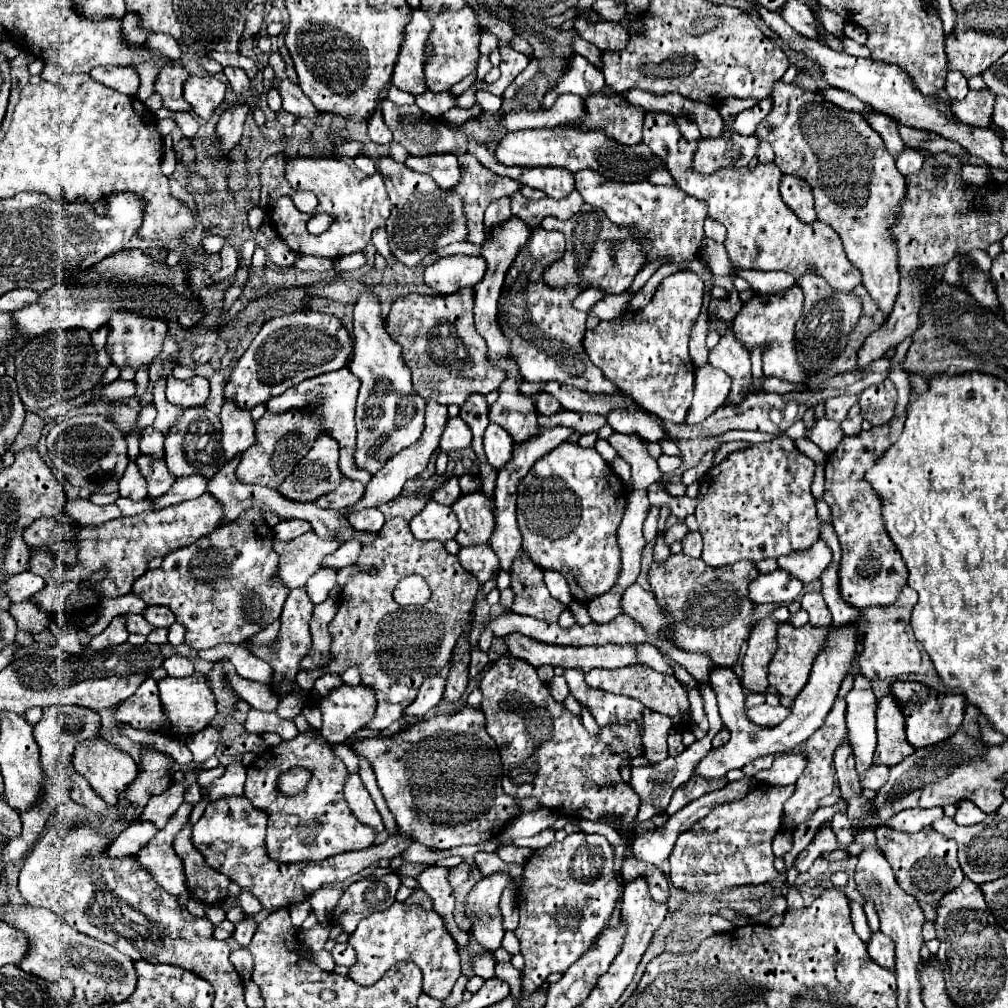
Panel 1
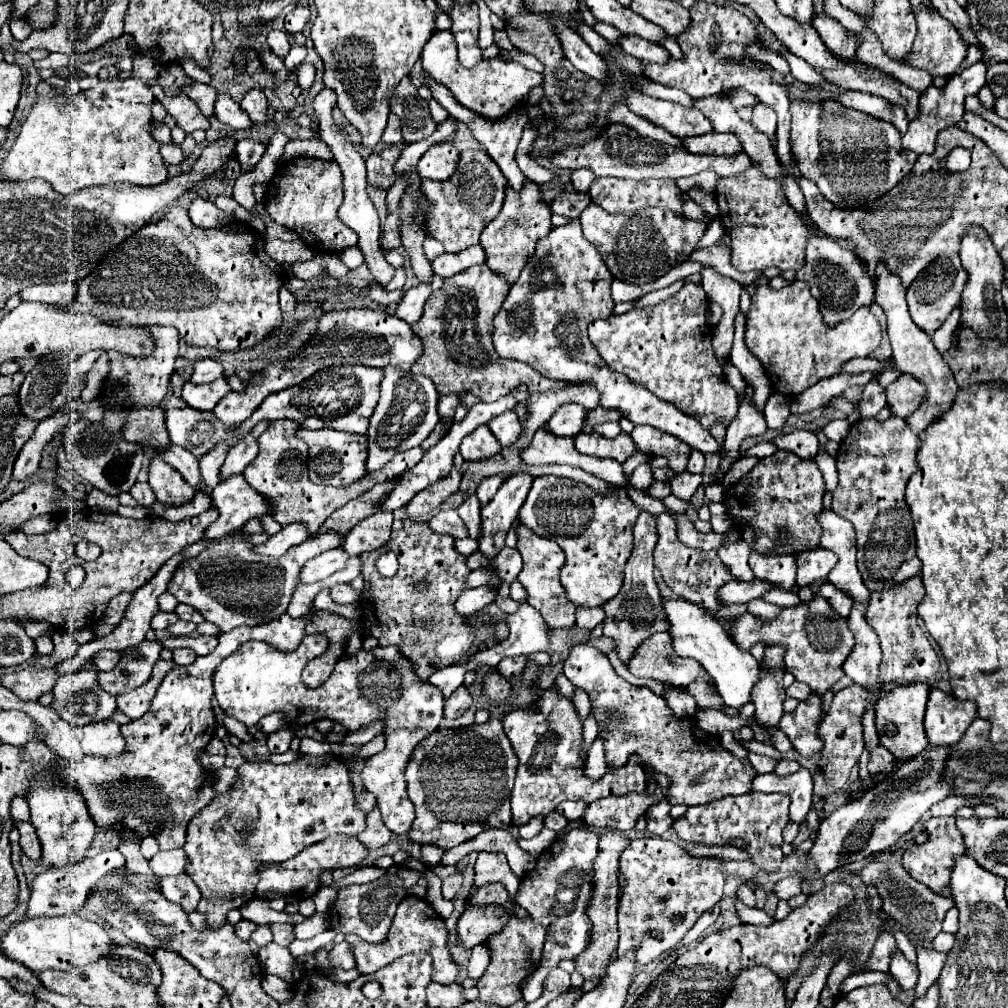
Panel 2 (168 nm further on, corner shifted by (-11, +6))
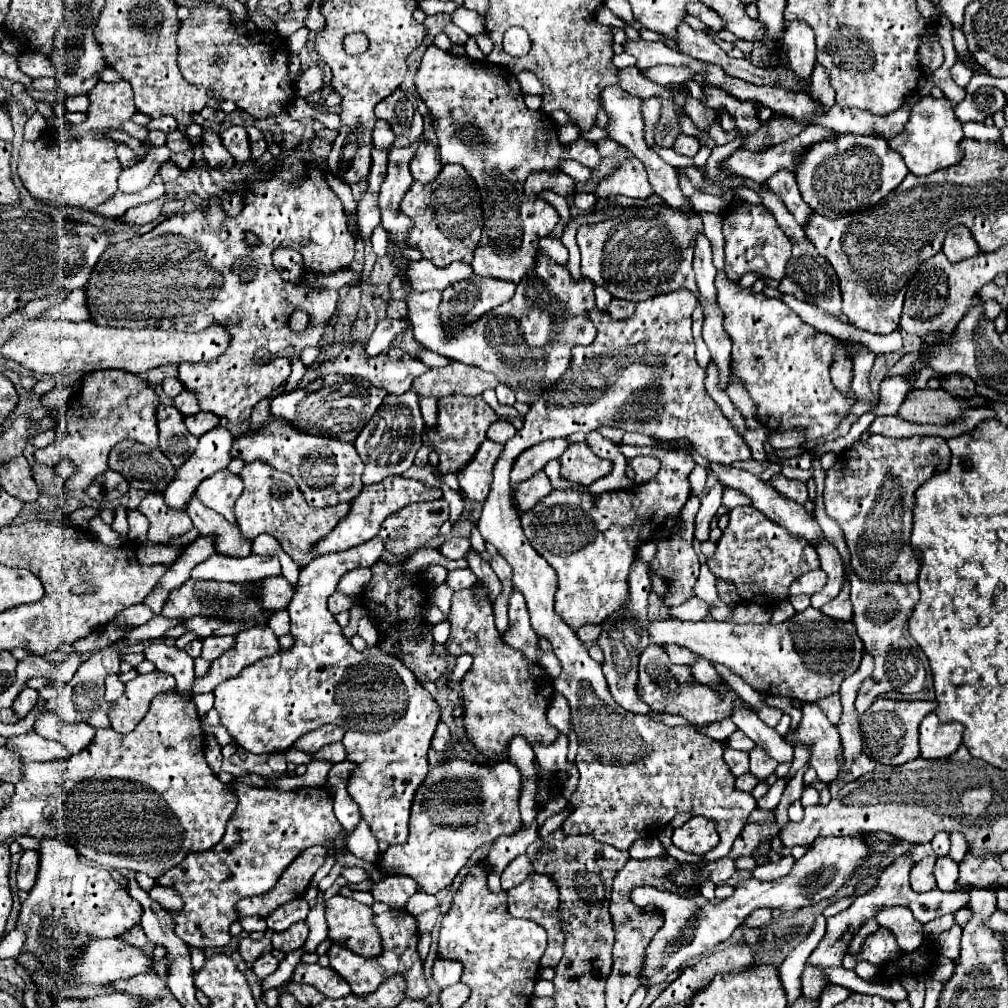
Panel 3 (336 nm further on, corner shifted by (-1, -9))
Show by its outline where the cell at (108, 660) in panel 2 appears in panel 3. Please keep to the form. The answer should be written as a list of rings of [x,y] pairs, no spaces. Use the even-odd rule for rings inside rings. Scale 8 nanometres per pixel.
[[[108,675],[106,677],[106,701],[114,701],[120,697],[120,693],[124,691],[124,685],[120,683],[118,675]]]

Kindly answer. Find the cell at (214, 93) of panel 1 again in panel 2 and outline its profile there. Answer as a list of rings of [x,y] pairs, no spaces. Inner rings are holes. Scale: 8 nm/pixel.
[[[218,90],[218,100],[216,100],[216,118],[236,130],[250,130],[254,124],[248,118],[248,114],[236,104],[224,90]]]

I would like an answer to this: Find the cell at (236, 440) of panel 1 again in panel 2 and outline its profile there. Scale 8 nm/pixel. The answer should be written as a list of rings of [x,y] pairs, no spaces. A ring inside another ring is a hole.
[[[246,434],[238,440],[238,444],[228,452],[224,466],[220,468],[220,480],[226,480],[228,476],[242,474],[244,468],[258,456],[258,442],[254,436]]]

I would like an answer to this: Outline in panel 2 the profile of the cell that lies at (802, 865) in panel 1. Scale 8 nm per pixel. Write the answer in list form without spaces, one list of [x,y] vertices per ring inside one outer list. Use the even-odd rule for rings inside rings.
[[[794,872],[794,874],[790,874],[788,878],[784,878],[782,882],[778,882],[778,884],[774,886],[774,892],[776,892],[778,900],[788,900],[788,898],[800,894],[800,892],[802,892],[800,880],[802,880],[802,874]]]

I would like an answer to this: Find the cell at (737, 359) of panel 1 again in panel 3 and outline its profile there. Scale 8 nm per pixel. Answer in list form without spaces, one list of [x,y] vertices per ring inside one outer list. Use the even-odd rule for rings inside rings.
[[[716,483],[716,485],[702,497],[702,503],[700,503],[700,509],[698,509],[698,515],[696,515],[696,535],[694,535],[698,541],[706,541],[706,539],[708,539],[710,521],[712,521],[714,513],[716,513],[718,507],[720,507],[722,493],[724,493],[724,487],[722,487],[720,483]]]

